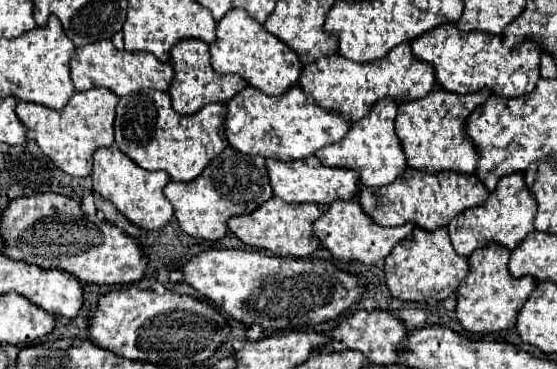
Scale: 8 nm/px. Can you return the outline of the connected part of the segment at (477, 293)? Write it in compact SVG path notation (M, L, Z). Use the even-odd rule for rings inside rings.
M489 245L485 249L477 249L469 257L469 275L465 277L465 281L461 281L457 289L457 309L455 309L457 319L465 331L485 335L515 325L517 311L521 309L521 305L525 305L529 293L533 291L535 279L511 277L507 261L509 261L509 249L501 245Z

